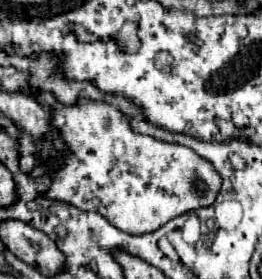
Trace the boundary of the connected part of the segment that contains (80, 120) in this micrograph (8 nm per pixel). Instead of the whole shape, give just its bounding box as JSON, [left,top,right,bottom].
[32,91,222,235]

